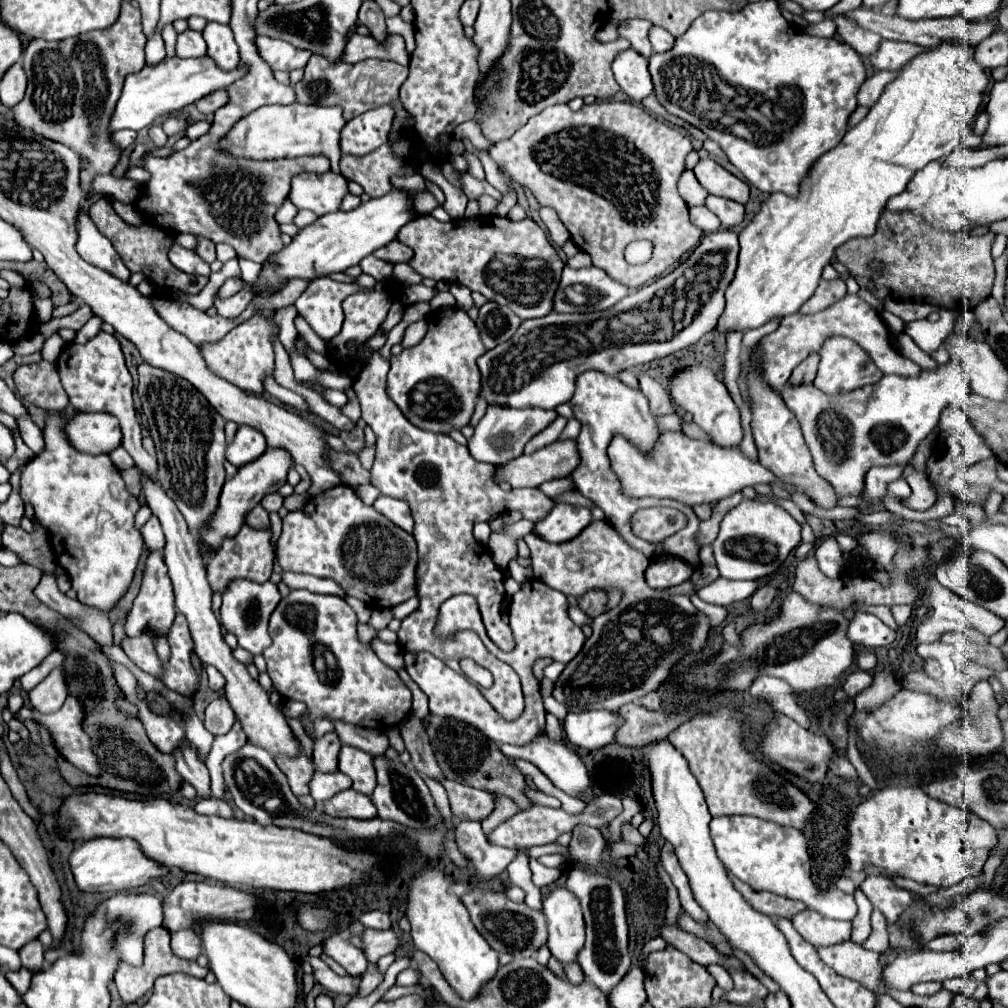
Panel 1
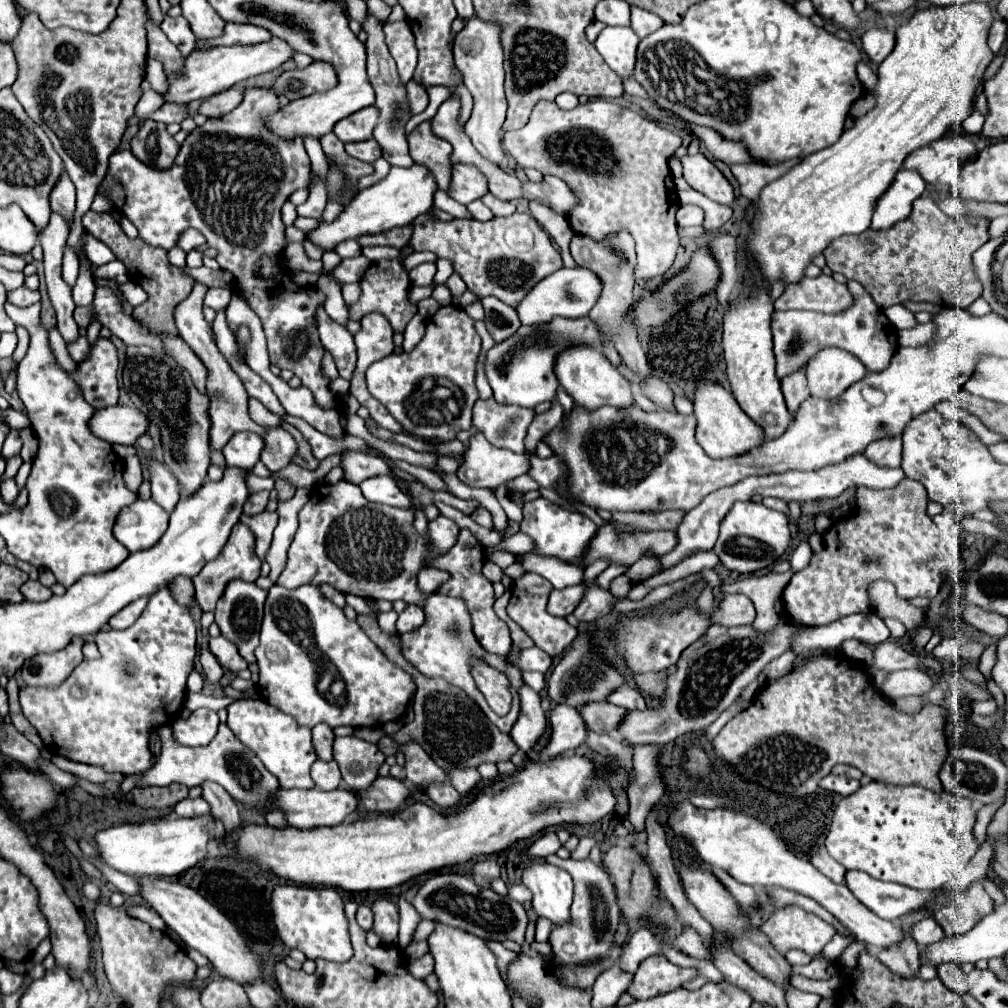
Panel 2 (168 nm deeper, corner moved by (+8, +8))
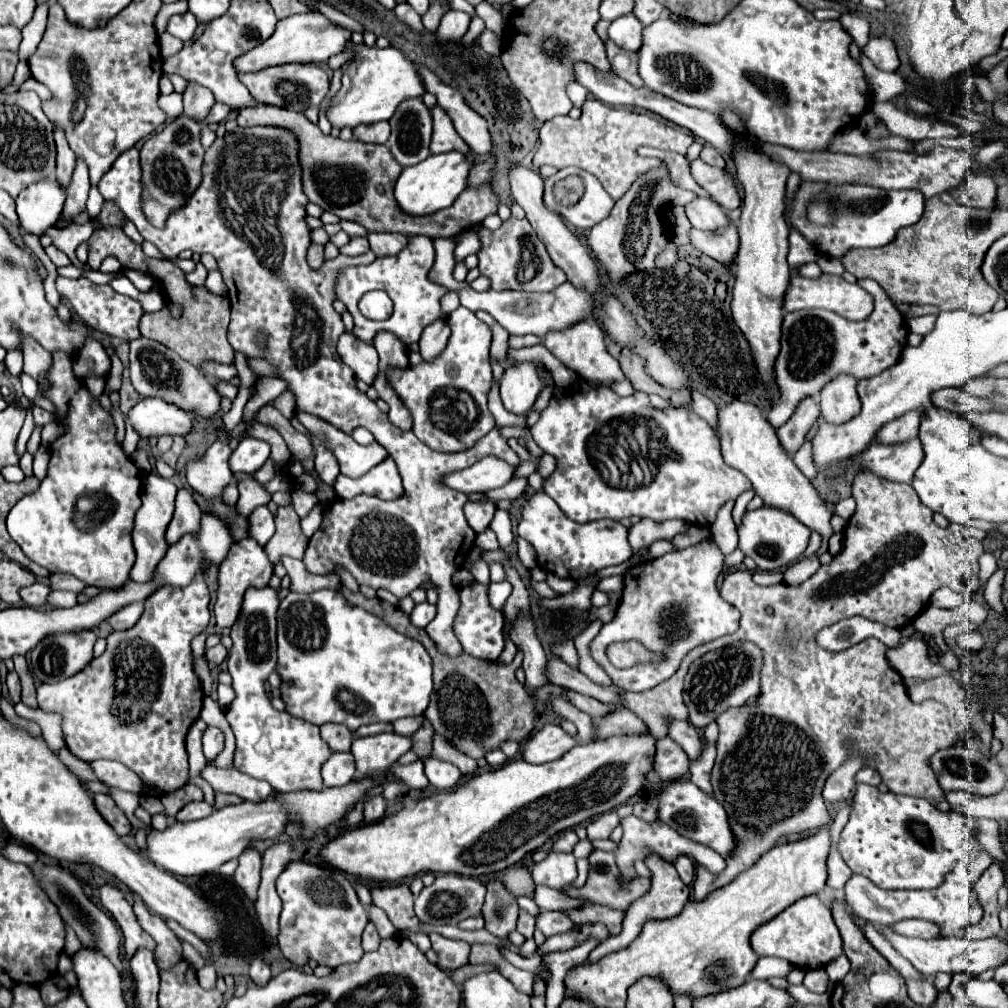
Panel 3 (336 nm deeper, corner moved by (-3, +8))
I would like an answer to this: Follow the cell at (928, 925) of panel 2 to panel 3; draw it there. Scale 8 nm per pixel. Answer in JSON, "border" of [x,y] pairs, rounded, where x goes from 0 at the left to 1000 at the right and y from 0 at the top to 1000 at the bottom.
{"border":[[[894,913],[892,917],[886,917],[884,921],[888,927],[902,929],[902,931],[922,933],[922,931],[932,929],[932,921],[928,921],[928,917],[924,917],[920,913]]]}

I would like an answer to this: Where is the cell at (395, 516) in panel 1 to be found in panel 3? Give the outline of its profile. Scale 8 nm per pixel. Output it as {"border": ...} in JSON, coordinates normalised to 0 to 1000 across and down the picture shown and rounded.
{"border":[[[384,452],[378,460],[370,462],[358,474],[350,476],[340,470],[334,472],[334,478],[330,484],[338,494],[352,494],[356,490],[364,490],[364,492],[374,492],[378,496],[392,496],[400,490],[398,472],[388,452]]]}

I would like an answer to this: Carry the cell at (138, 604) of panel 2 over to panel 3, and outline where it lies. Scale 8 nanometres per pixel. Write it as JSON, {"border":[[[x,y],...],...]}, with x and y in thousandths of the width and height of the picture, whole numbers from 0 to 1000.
{"border":[[[138,597],[126,599],[118,607],[114,607],[114,611],[110,611],[108,619],[112,621],[112,625],[126,625],[130,623],[130,619],[134,619],[134,615],[138,615],[140,607],[142,607],[142,599]]]}

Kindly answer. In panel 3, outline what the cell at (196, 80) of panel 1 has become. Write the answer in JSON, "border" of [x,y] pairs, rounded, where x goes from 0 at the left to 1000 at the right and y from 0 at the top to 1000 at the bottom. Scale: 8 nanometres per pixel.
{"border":[[[305,12],[305,14],[287,16],[287,18],[281,18],[275,22],[275,28],[267,40],[263,40],[261,44],[251,48],[249,52],[237,56],[233,60],[233,69],[235,71],[255,71],[255,69],[275,65],[275,63],[324,62],[328,56],[340,52],[346,40],[348,40],[348,30],[328,22],[318,12]]]}

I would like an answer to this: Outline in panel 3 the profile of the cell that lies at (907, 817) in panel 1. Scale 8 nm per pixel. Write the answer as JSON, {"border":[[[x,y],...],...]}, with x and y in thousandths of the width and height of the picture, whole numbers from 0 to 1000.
{"border":[[[850,778],[846,804],[842,815],[834,823],[830,843],[846,867],[854,867],[878,883],[900,881],[900,877],[930,881],[941,865],[953,865],[957,861],[965,863],[969,855],[975,855],[975,865],[983,857],[981,853],[971,851],[973,841],[965,831],[961,812],[951,810],[949,806],[932,806],[916,792],[872,786],[860,778]]]}

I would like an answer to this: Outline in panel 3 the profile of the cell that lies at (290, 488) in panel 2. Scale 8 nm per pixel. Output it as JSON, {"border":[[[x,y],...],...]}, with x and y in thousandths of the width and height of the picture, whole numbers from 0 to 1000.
{"border":[[[283,502],[277,504],[275,512],[273,512],[273,530],[271,534],[263,540],[263,548],[267,552],[267,556],[273,560],[279,558],[279,554],[289,552],[289,554],[301,554],[303,544],[305,544],[305,534],[299,528],[297,522],[297,512],[293,510],[291,502]]]}

